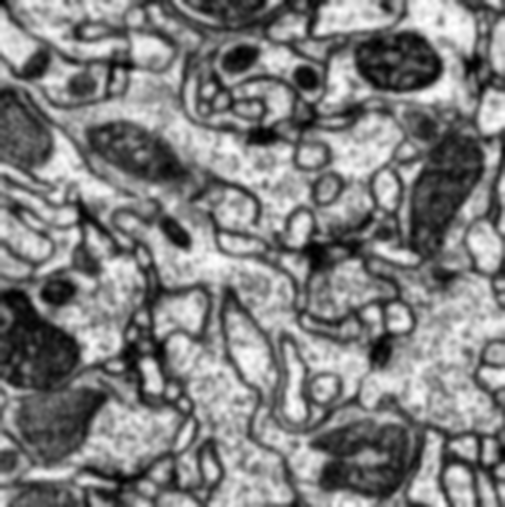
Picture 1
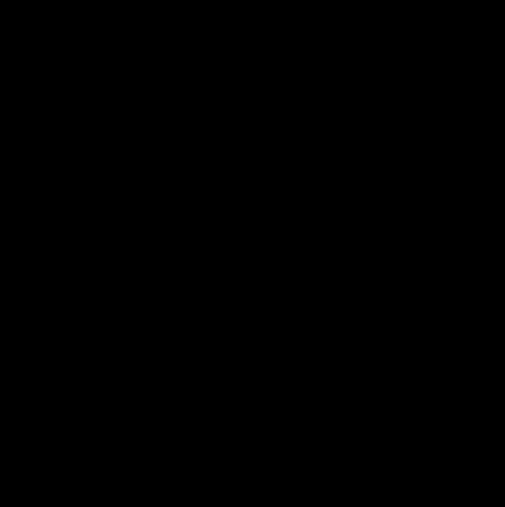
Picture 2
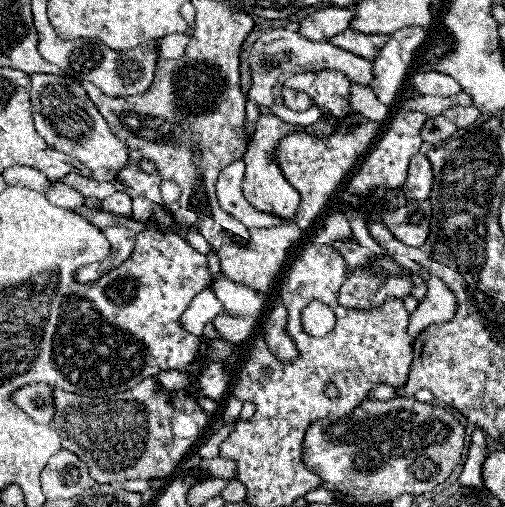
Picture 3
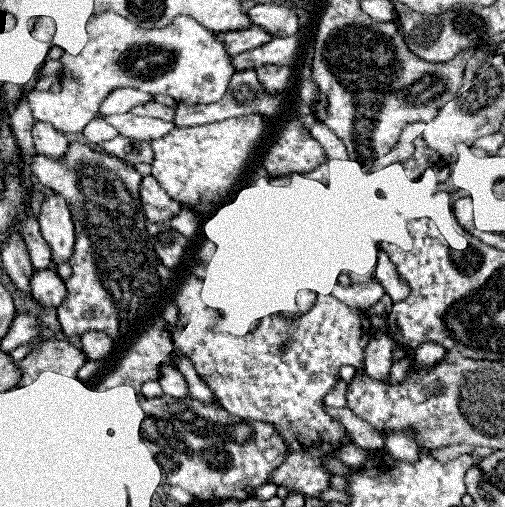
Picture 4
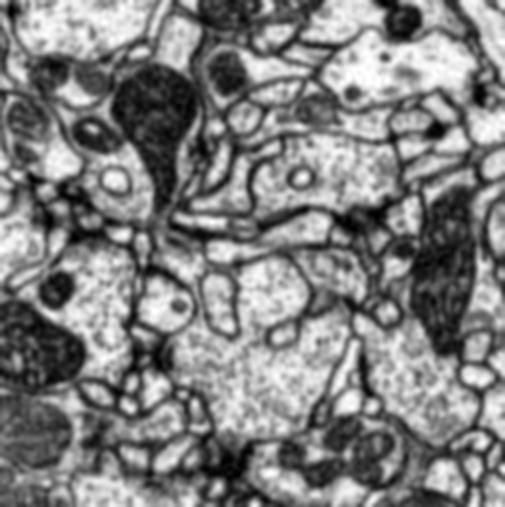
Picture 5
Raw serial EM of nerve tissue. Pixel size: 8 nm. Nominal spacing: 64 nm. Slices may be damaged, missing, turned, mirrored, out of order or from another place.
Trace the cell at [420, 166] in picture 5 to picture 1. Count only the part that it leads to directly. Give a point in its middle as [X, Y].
[406, 153]

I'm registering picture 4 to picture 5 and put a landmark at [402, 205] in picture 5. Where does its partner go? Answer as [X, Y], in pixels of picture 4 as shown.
[160, 192]

